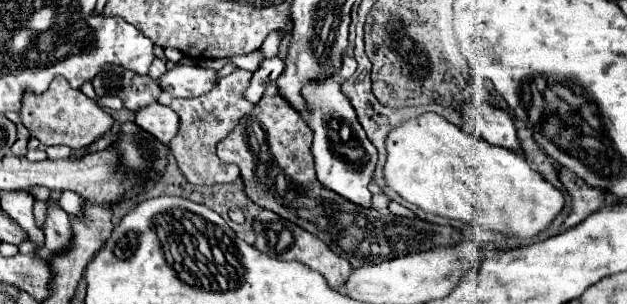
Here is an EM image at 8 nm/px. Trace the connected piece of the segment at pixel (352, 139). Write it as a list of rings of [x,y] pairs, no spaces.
[[[336,77],[306,81],[302,87],[302,97],[308,103],[308,111],[302,117],[314,131],[314,141],[310,149],[314,155],[318,181],[326,185],[326,189],[332,189],[348,201],[356,201],[358,205],[370,207],[372,193],[368,191],[368,183],[372,181],[372,171],[376,167],[378,153],[366,137],[366,131],[362,129],[350,99],[342,93],[342,87]]]

